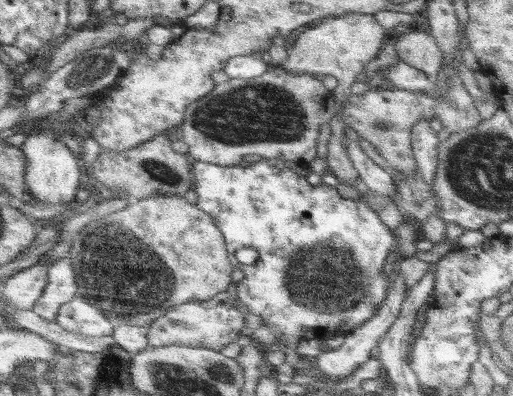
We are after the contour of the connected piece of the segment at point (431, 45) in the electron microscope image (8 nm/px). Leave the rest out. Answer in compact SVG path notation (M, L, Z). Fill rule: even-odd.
M422 31L398 34L398 41L394 44L399 59L435 77L443 67L442 51L437 41Z

